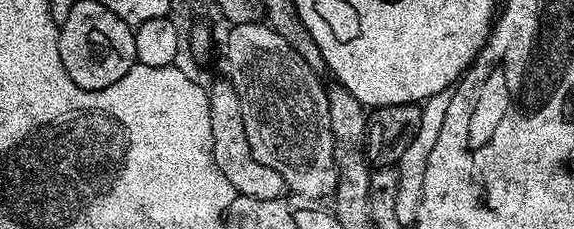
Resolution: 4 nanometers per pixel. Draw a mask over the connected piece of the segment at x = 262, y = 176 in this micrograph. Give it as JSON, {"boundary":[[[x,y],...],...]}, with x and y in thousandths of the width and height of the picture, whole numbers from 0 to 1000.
{"boundary":[[[395,345],[376,354],[362,389],[366,450],[366,590],[369,594],[369,672],[394,782],[401,782],[401,817],[420,860],[436,869],[490,869],[498,821],[491,769],[472,729],[449,712],[436,659],[429,563],[423,555],[420,437],[415,397]]]}

